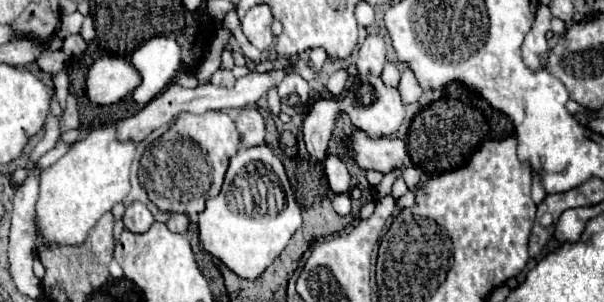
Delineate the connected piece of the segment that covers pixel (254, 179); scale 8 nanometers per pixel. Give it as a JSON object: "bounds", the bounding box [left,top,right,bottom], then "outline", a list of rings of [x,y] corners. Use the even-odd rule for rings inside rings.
{"bounds":[199,145,301,279],"outline":[[[267,145],[257,147],[241,147],[239,153],[231,159],[223,189],[217,197],[207,199],[207,207],[203,213],[199,213],[199,239],[203,247],[217,259],[221,259],[235,275],[241,279],[257,279],[261,273],[279,257],[279,253],[285,249],[293,233],[301,227],[301,211],[293,197],[285,167],[281,159],[271,151]],[[239,173],[251,173],[241,179],[237,179]]]}

